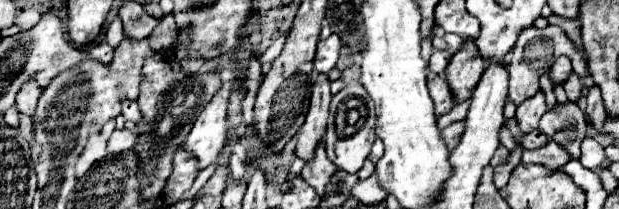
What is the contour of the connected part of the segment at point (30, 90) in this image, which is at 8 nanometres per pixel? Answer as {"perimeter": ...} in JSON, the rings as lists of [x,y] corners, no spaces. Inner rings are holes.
{"perimeter":[[[34,80],[26,82],[26,84],[22,86],[22,90],[18,92],[18,96],[16,96],[16,108],[18,108],[18,112],[22,112],[22,114],[26,114],[26,116],[32,116],[34,110],[36,110],[38,98],[40,98],[40,88],[38,88],[38,84],[36,84]]]}

